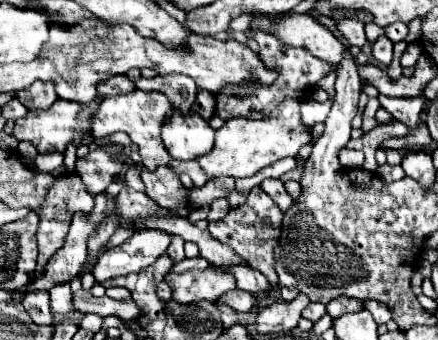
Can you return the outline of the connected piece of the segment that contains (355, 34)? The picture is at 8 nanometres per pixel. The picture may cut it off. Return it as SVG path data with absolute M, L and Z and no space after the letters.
M343 19L345 21L340 20L337 23L338 31L344 36L350 46L358 46L362 47L366 42L366 35L365 35L365 26L358 22L358 21L347 21L353 19Z

